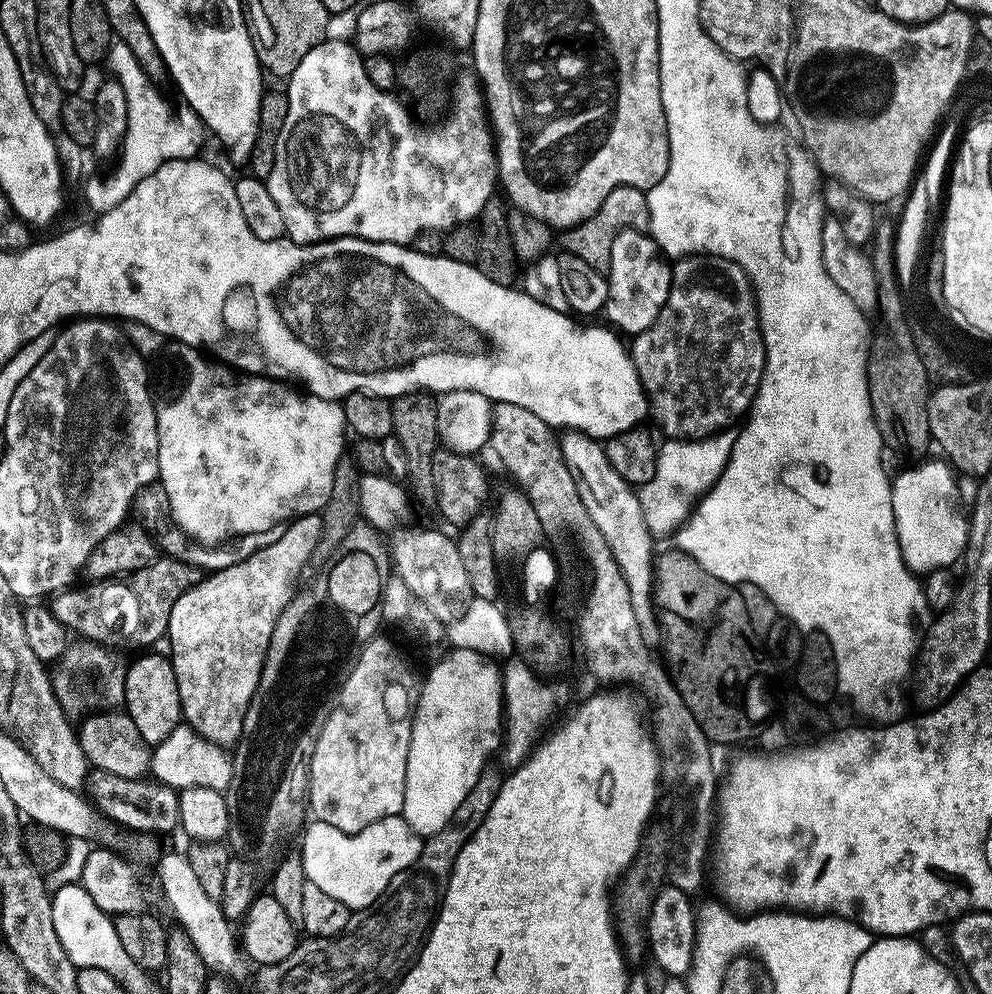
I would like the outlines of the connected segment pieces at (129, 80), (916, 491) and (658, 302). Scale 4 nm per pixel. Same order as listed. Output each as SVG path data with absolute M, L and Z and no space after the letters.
M116 42L109 48L106 64L112 67L111 75L122 84L128 107L128 129L125 131L123 145L118 152L120 165L108 180L108 188L88 188L84 196L93 208L93 213L109 212L132 193L132 188L142 178L154 174L158 166L167 160L191 160L200 148L200 136L188 124L180 124L172 113L164 96L152 85L153 77L144 71L143 65L136 60L130 46Z
M947 459L928 460L917 468L908 468L905 472L895 473L892 480L892 505L894 506L894 522L898 542L902 550L902 558L909 568L917 574L927 574L937 570L948 570L955 560L959 561L968 545L969 517L960 509L960 500L956 497L957 473Z
M627 228L618 234L618 238L614 238L614 246L610 246L606 279L608 300L602 312L608 315L607 323L621 333L635 334L645 332L664 309L672 285L672 270L664 253L647 231Z

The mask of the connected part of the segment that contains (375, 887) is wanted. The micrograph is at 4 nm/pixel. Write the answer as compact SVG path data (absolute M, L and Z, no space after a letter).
M403 815L387 816L357 832L343 832L321 820L310 824L303 829L304 841L298 845L307 883L318 886L330 898L338 898L349 910L373 907L392 879L420 857L424 845L424 840L412 831Z

